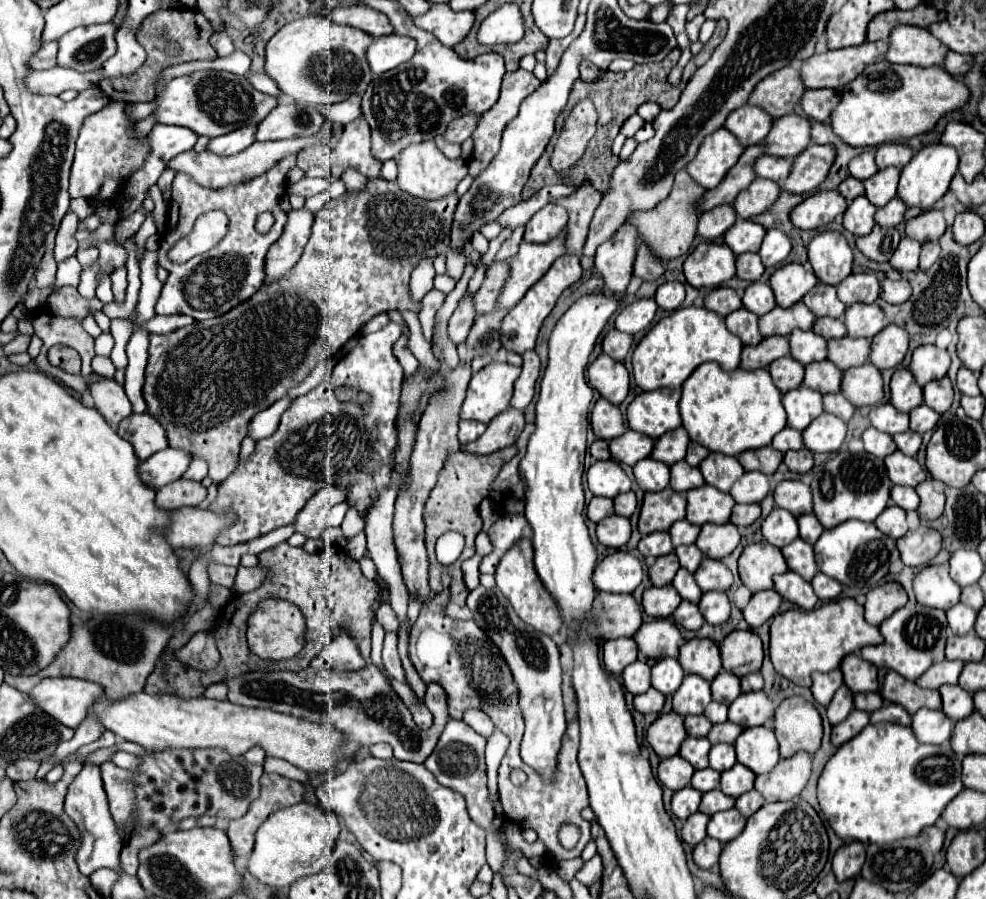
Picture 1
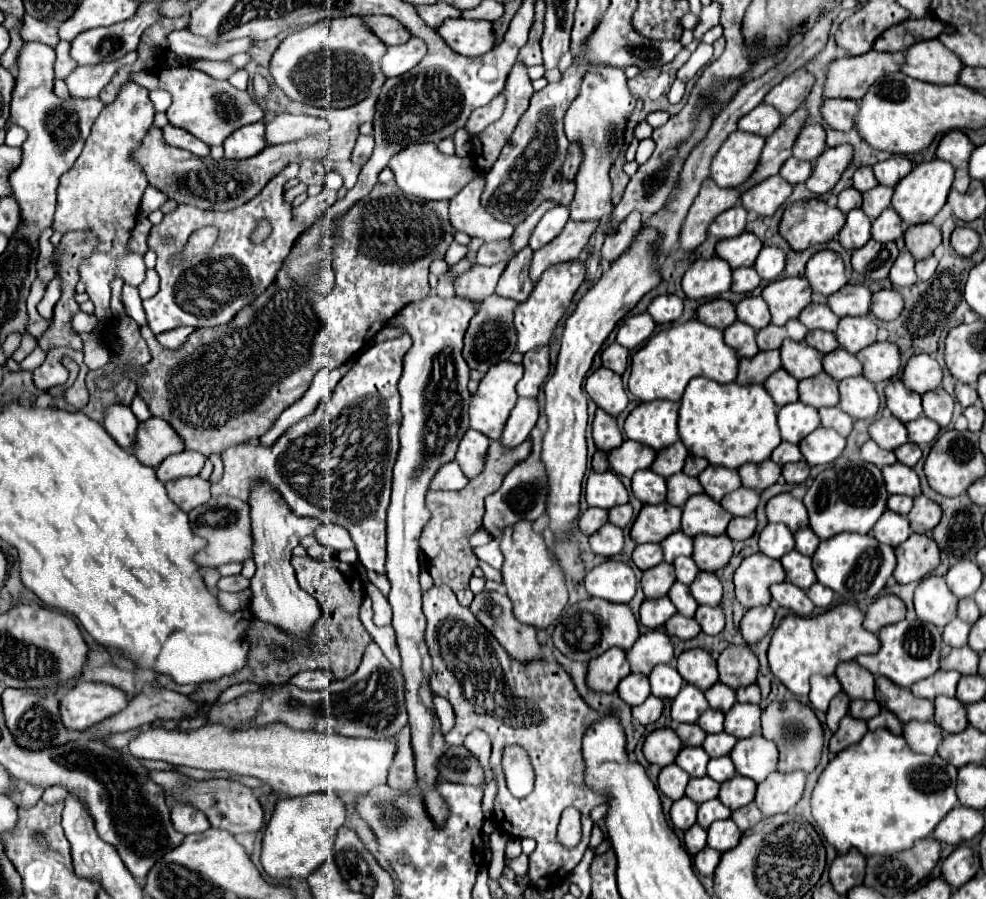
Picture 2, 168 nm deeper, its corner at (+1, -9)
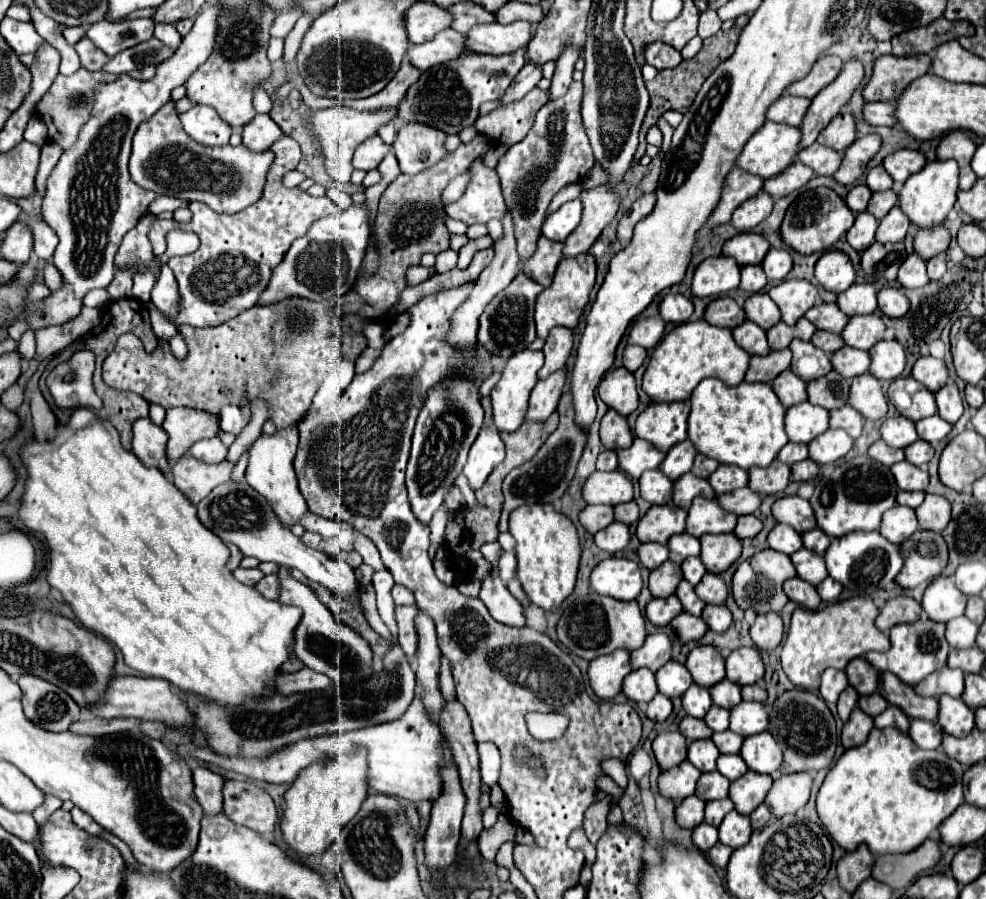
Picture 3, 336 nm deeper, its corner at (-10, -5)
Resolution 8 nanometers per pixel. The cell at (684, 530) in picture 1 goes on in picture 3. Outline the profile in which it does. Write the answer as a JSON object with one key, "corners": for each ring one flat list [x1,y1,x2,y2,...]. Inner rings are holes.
{"corners":[[688,532,672,536,668,540,668,548,670,548,670,560,676,564,682,564,682,560,686,560,688,556,700,556,700,540,690,536]]}

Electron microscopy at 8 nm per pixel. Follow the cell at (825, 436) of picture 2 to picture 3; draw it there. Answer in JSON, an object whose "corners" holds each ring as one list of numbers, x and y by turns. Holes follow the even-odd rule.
{"corners":[[828,428,824,434,816,436,808,444,810,458,816,464,832,464,832,462,844,458,850,452,852,444,854,444,854,438,848,432]]}

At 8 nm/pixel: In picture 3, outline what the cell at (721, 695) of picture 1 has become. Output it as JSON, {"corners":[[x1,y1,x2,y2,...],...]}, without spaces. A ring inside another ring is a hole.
{"corners":[[726,678,710,688,710,696,712,696,712,700,714,700,716,706,726,708,726,710,732,710,736,704,742,702,740,686,734,684,734,682,730,682,730,680,726,680]]}

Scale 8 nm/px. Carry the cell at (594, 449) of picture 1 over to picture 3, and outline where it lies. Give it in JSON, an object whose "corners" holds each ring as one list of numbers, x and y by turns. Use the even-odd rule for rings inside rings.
{"corners":[[604,450,598,456,598,470,616,470,618,468,618,460,616,460,616,452,614,450]]}

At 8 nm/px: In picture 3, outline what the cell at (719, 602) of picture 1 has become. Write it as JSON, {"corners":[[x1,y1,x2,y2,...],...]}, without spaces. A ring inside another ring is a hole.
{"corners":[[706,604,704,612,702,612,702,618,708,624,708,628,714,630,714,632,724,632,732,624,732,612,726,606]]}

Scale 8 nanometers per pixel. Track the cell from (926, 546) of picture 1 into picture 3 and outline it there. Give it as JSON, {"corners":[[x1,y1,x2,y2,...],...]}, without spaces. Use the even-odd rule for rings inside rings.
{"corners":[[918,530,900,546,904,566,896,576,902,588,914,588,926,580,936,578,948,562,948,546,938,532]]}

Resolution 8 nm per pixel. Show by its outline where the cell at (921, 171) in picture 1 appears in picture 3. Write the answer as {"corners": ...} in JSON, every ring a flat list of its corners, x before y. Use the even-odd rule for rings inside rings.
{"corners":[[934,160,922,168,922,172,910,176,898,194,902,212,910,218,912,224,920,228,938,226,944,222,948,212,956,202,958,192,958,162,956,160]]}

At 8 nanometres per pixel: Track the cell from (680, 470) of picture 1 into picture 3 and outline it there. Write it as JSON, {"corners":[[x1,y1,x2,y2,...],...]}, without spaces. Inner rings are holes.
{"corners":[[690,472,686,476,680,476,674,482,674,504,678,504,680,508,688,510,696,496,716,498,714,490,710,488,710,482,704,480,704,478,698,478,698,476,690,474]]}

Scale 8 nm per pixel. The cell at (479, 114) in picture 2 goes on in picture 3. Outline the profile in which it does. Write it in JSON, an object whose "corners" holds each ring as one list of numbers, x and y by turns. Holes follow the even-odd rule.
{"corners":[[526,64,518,76,514,78,514,82,510,84,510,88,504,92,504,96,500,98,500,106,512,104,514,100,522,100,522,96,526,96,542,78,540,68,536,68,534,64]]}

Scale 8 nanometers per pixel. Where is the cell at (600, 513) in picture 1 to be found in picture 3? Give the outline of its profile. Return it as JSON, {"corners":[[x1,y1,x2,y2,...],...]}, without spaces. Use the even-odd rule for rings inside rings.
{"corners":[[586,506,580,512,580,524,590,534,596,534,598,530,606,528,612,522,614,522,614,508,612,506]]}

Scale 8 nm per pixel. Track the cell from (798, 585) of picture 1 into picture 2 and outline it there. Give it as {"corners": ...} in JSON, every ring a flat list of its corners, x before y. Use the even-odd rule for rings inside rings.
{"corners":[[779,582,779,584,773,584,771,586,771,596,773,600,783,606,783,608,789,608,791,612,799,614,799,616,809,616,813,612,813,604,809,600,809,596,805,594,805,590,797,588,795,584,791,582]]}

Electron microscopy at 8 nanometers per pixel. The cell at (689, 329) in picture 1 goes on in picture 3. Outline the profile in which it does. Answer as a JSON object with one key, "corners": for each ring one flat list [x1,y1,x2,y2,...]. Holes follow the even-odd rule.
{"corners":[[706,320,684,322,676,326,672,332,668,332,652,350,652,356,642,380,642,390,654,402,688,400,692,390,704,378,710,378,710,376,720,378,728,386,740,384,748,370,748,362,750,362,750,354,734,342,732,330,712,326]]}

